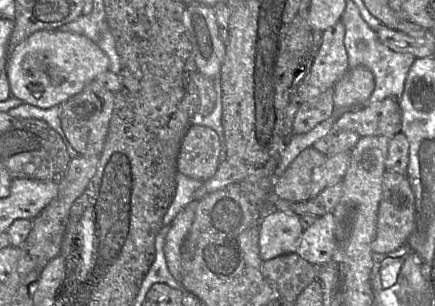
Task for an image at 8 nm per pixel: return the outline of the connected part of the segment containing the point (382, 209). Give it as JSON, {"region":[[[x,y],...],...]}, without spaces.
{"region":[[[386,171],[382,180],[382,197],[378,208],[376,236],[372,242],[374,254],[389,254],[406,245],[415,226],[415,198],[406,174]]]}

